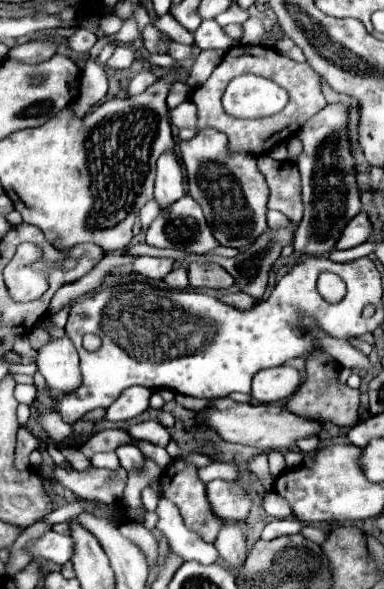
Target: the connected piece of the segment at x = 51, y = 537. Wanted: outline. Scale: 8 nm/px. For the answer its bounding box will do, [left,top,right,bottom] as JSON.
[26,530,72,564]

